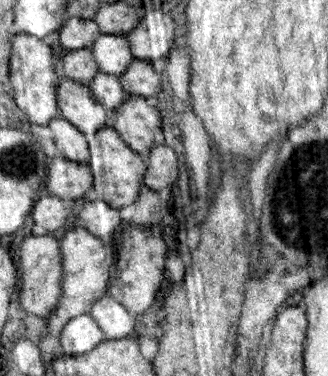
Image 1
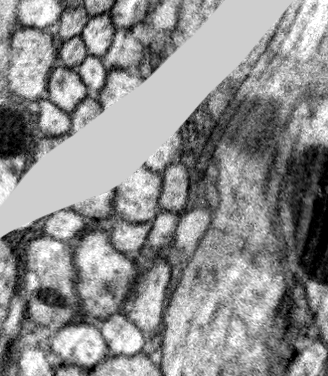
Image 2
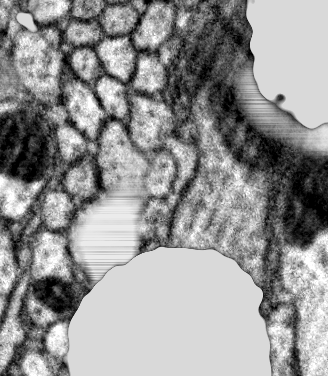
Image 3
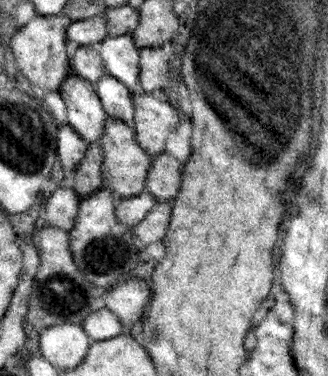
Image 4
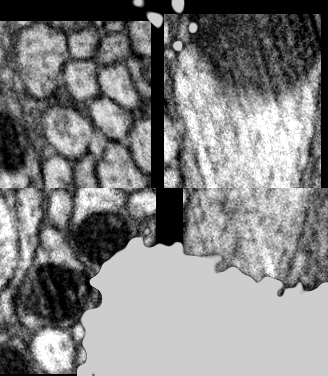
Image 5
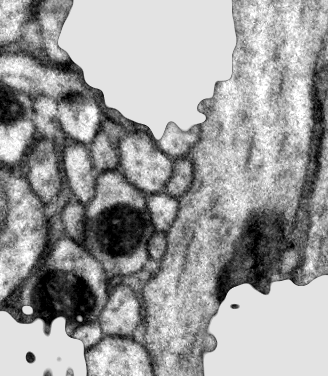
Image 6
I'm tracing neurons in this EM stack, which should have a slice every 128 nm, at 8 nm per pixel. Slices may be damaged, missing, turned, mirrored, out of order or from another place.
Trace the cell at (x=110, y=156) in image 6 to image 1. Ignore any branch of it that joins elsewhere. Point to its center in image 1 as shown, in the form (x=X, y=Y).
(x=68, y=180)

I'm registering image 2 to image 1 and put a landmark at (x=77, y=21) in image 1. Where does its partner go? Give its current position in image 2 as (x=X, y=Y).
(x=69, y=12)

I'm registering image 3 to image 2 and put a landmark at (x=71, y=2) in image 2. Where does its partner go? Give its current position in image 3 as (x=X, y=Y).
(x=79, y=12)

